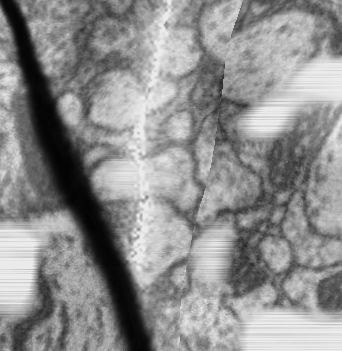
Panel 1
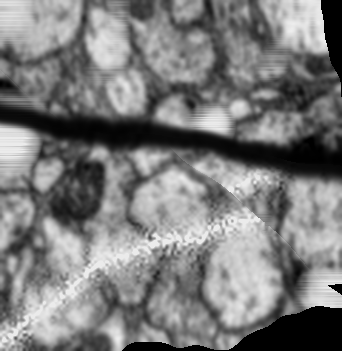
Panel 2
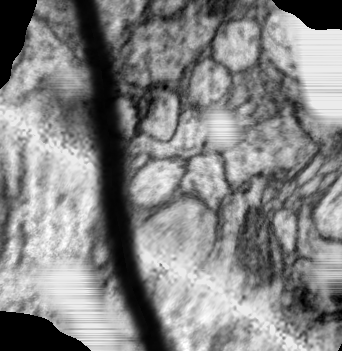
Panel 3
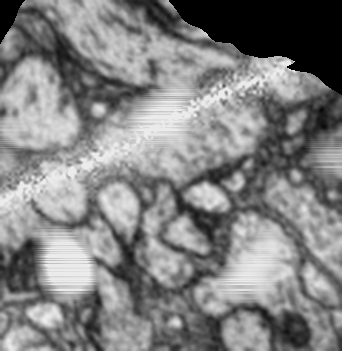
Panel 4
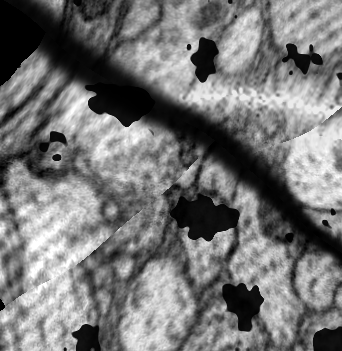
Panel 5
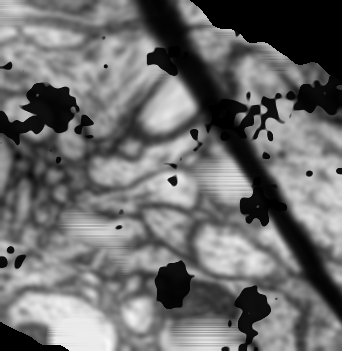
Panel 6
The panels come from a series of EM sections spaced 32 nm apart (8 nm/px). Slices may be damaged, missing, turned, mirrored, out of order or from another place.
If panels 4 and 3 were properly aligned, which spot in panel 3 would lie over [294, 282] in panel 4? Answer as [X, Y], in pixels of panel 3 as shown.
[178, 16]

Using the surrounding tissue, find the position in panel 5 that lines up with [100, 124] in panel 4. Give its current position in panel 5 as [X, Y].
[142, 252]

